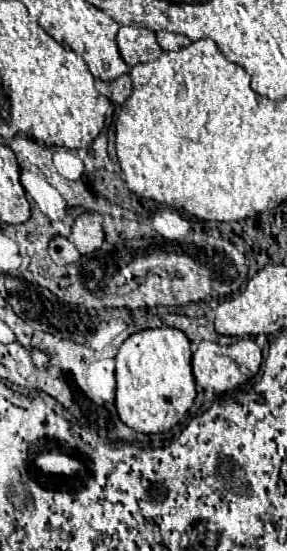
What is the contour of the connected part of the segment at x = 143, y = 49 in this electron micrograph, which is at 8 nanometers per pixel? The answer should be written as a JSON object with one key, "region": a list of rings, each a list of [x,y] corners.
{"region":[[[119,27],[117,49],[127,67],[153,61],[161,55],[161,49],[155,41],[155,33],[145,27]]]}

